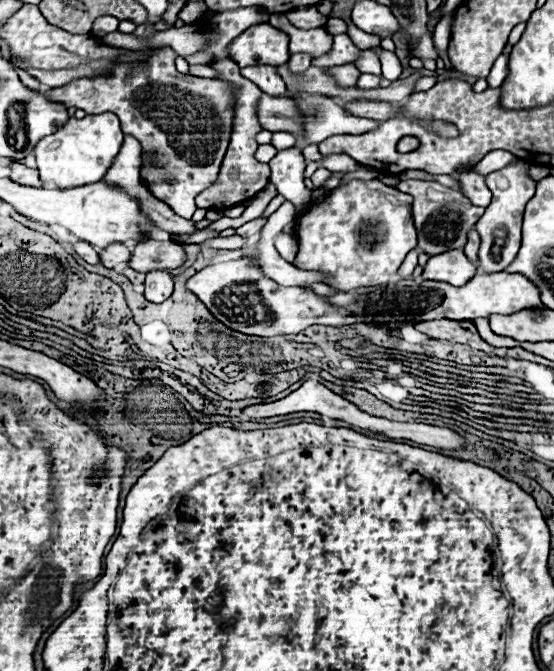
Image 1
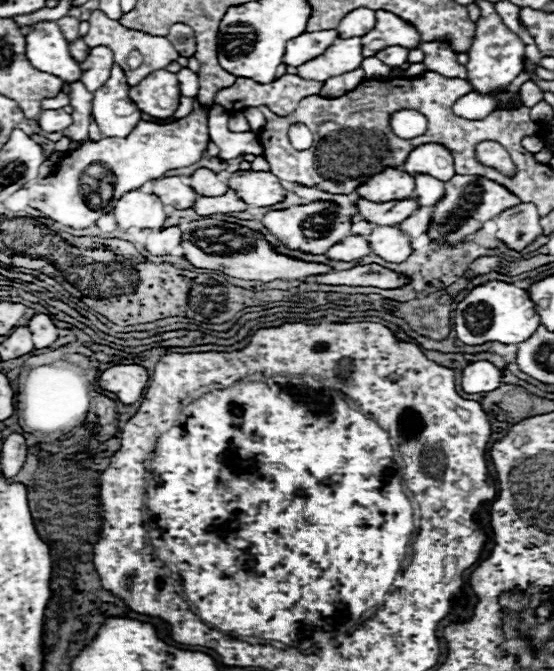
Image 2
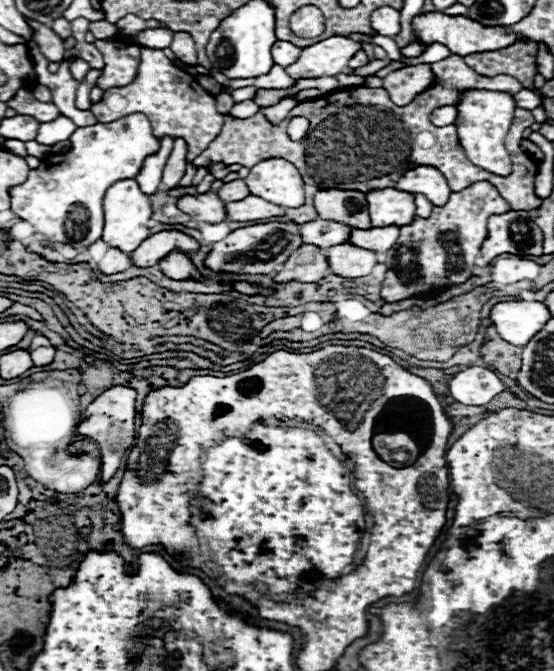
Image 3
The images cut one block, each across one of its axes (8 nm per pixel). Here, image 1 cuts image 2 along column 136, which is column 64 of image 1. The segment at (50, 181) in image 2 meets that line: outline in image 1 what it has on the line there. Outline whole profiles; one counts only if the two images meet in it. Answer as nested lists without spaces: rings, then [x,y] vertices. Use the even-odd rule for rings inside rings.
[[[114,114],[84,116],[82,120],[70,118],[62,128],[58,128],[58,132],[42,138],[34,148],[40,178],[42,182],[56,184],[58,188],[74,188],[100,182],[106,170],[110,168],[114,154],[118,154],[122,140],[124,134]]]

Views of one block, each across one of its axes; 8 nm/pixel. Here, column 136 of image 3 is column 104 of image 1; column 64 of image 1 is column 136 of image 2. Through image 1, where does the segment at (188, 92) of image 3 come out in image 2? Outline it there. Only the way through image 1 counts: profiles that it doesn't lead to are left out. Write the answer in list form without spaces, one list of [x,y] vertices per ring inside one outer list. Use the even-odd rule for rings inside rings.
[[[166,68],[150,72],[140,84],[128,90],[130,100],[148,116],[170,118],[180,104],[180,82],[174,72]]]

